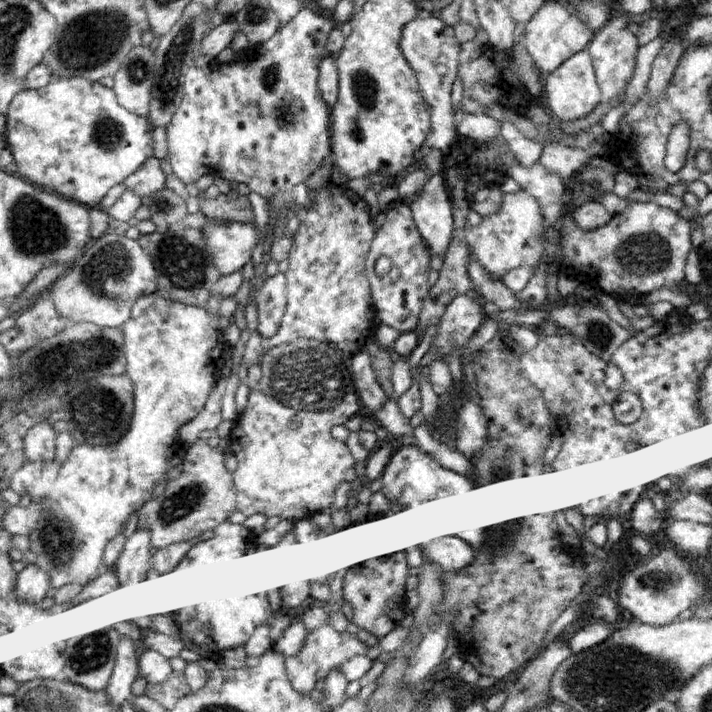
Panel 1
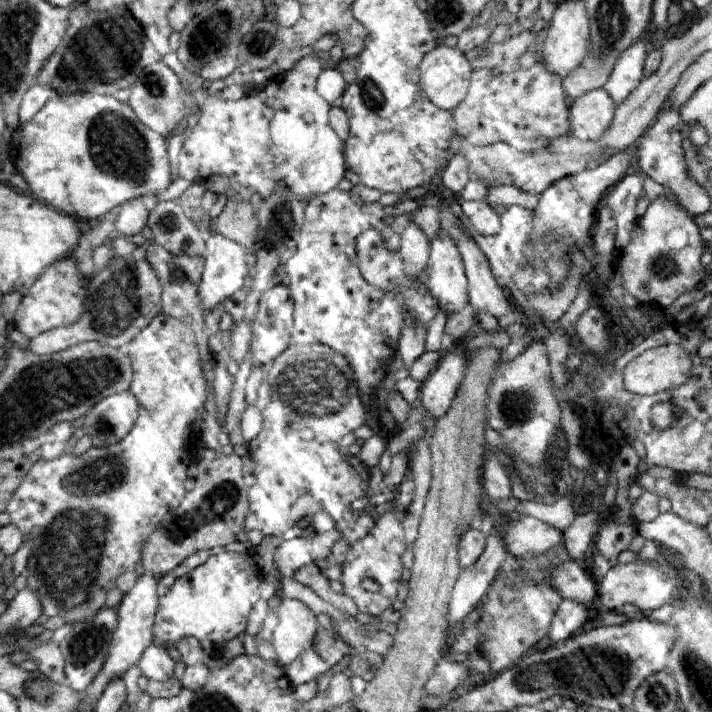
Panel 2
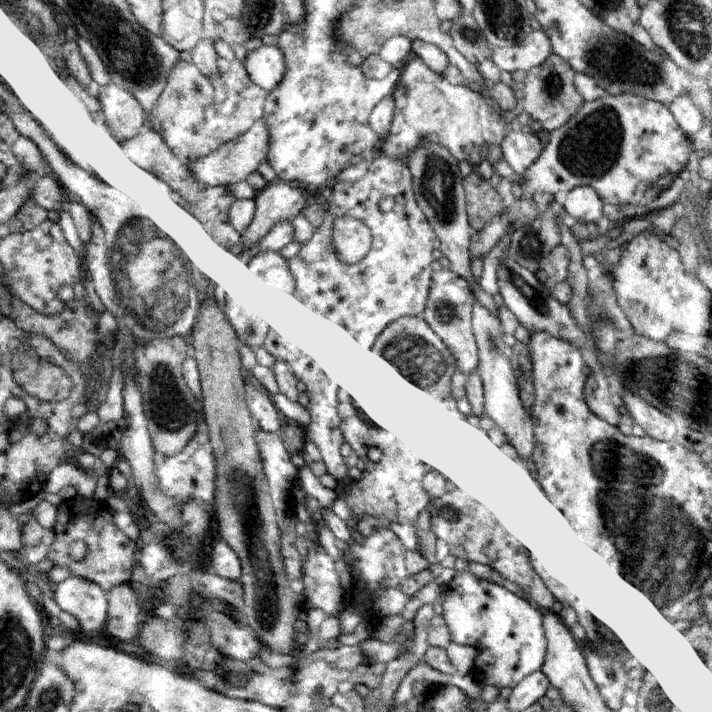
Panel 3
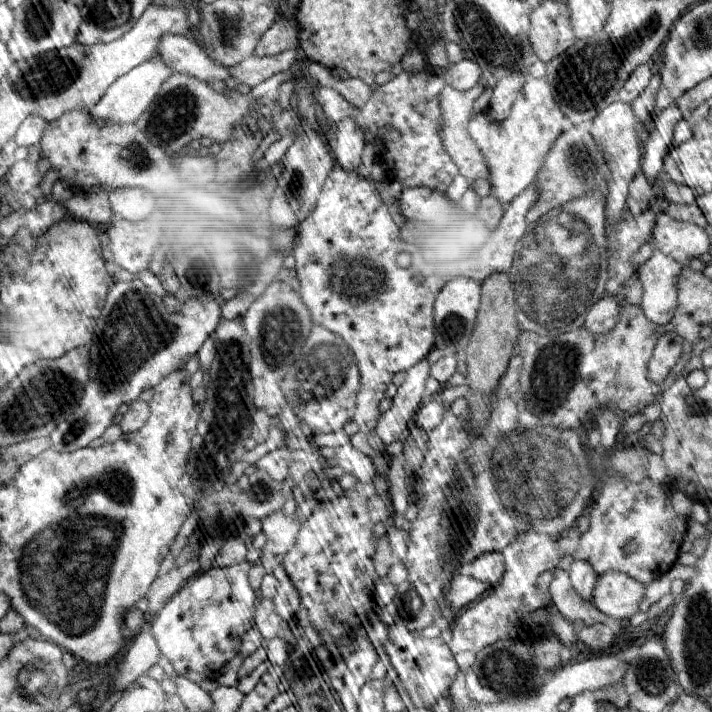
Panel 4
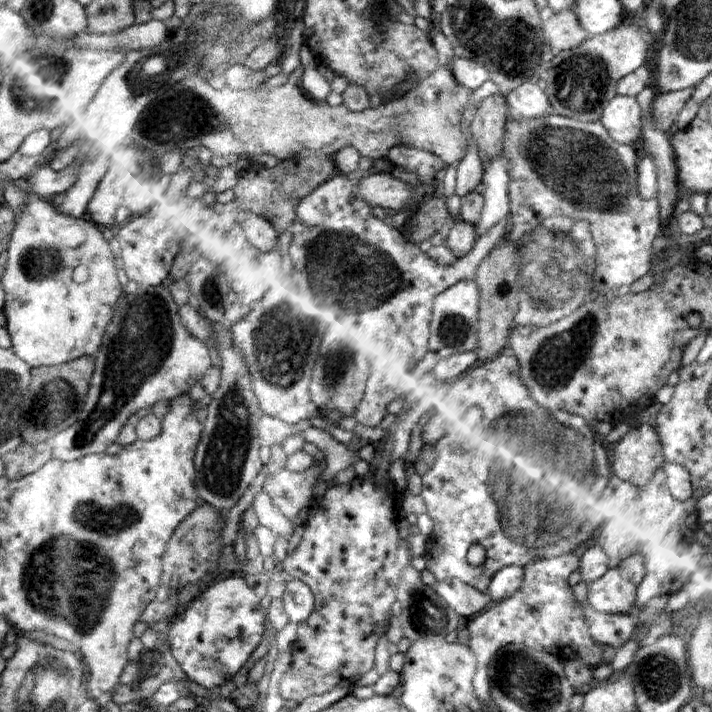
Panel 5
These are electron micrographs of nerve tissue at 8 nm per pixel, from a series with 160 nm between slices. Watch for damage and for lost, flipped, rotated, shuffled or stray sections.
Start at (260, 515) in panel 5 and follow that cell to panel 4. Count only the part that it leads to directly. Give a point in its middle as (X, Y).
(282, 532)

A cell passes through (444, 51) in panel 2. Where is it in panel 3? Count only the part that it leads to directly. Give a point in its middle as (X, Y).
(264, 66)

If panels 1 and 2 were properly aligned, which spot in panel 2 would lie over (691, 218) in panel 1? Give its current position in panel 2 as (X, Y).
(695, 230)

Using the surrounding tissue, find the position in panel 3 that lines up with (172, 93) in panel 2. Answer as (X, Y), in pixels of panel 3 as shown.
(549, 82)

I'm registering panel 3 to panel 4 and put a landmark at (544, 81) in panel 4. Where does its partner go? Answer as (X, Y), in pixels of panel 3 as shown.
(177, 70)

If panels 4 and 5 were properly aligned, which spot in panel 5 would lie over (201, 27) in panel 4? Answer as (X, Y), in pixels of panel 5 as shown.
(195, 22)

